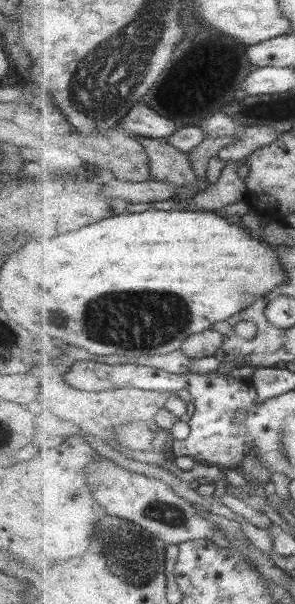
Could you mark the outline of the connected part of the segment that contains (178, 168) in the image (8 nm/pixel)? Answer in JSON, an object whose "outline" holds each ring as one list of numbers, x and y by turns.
{"outline":[[145,135,136,137,147,147,151,158,151,178,158,181,172,182,179,187,176,199,179,209,184,210,184,200,192,199,200,193,200,177,193,170,189,152,182,151,169,138,151,138]]}

